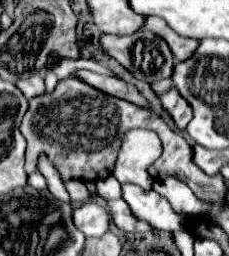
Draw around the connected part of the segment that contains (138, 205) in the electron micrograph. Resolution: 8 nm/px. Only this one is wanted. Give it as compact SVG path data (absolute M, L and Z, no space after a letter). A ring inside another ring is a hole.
M126 183L126 185L122 185L122 199L130 205L130 209L136 217L148 221L156 229L164 229L164 231L186 229L184 217L178 215L170 207L170 203L156 191L144 191L138 185Z

